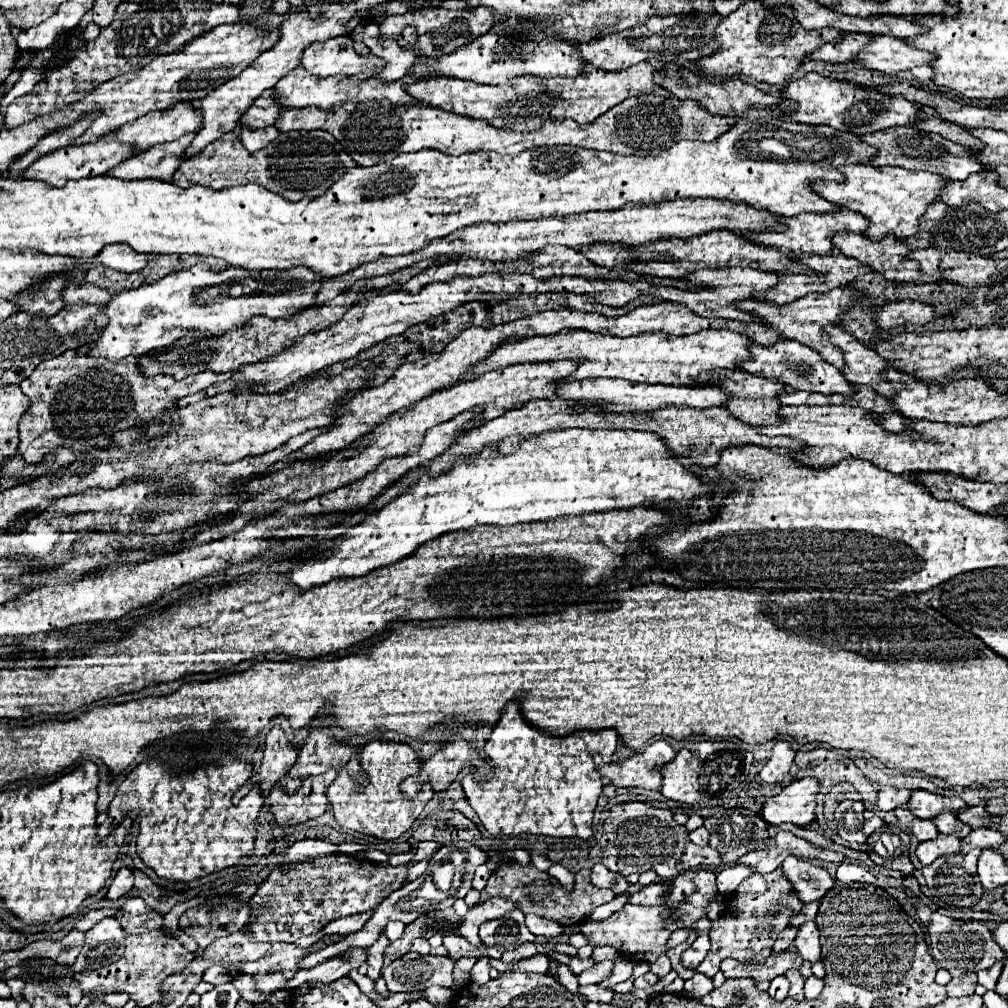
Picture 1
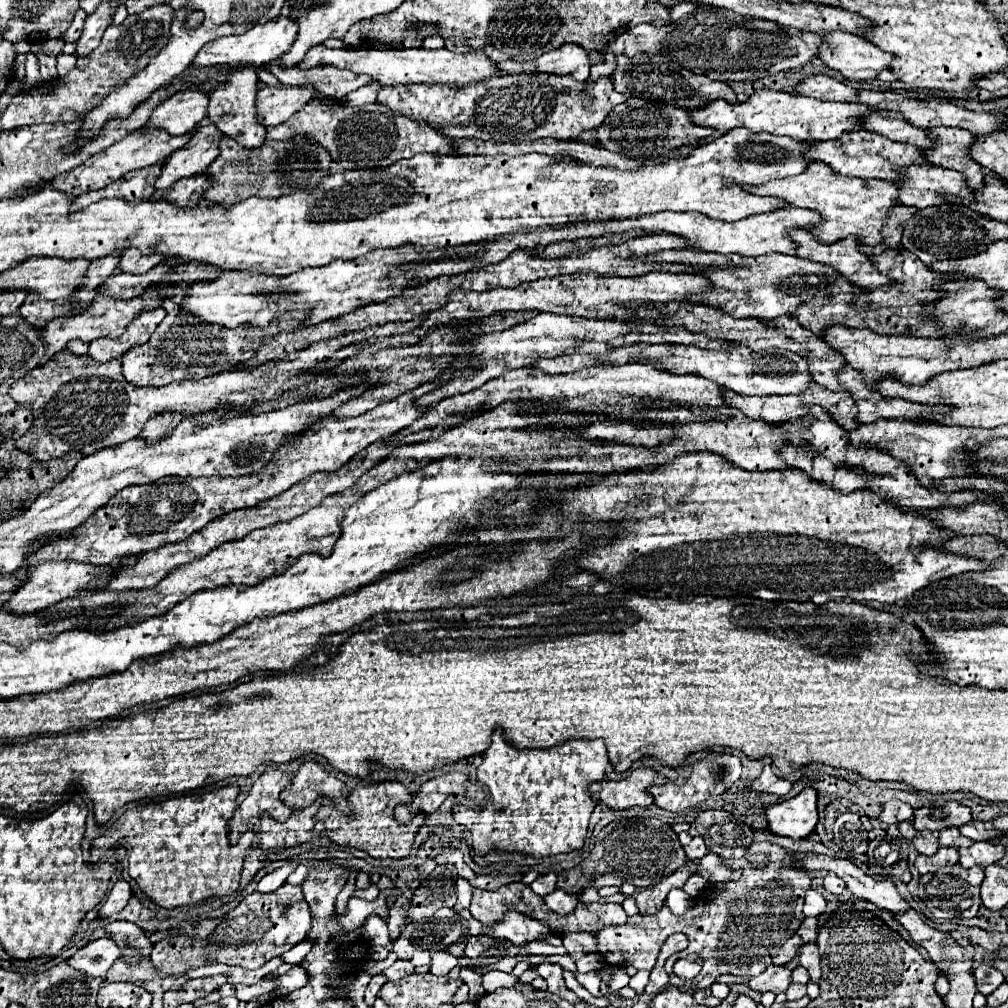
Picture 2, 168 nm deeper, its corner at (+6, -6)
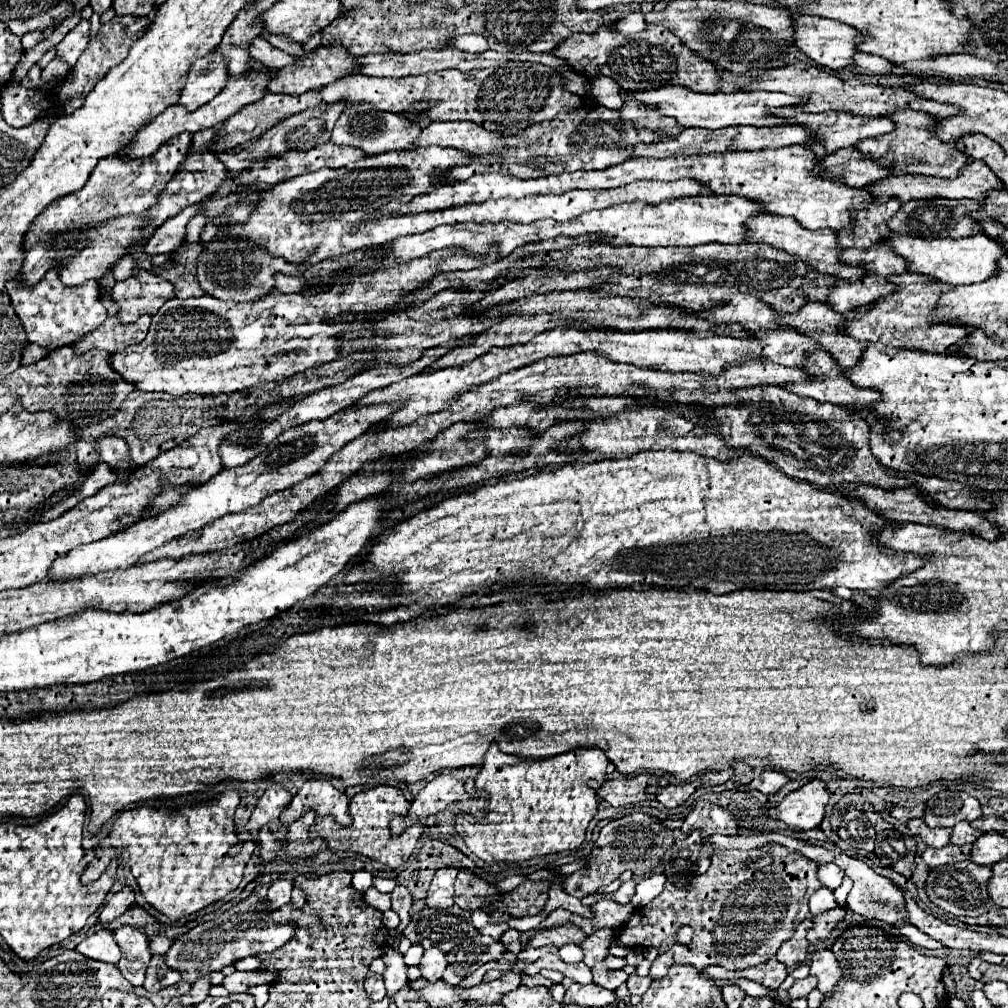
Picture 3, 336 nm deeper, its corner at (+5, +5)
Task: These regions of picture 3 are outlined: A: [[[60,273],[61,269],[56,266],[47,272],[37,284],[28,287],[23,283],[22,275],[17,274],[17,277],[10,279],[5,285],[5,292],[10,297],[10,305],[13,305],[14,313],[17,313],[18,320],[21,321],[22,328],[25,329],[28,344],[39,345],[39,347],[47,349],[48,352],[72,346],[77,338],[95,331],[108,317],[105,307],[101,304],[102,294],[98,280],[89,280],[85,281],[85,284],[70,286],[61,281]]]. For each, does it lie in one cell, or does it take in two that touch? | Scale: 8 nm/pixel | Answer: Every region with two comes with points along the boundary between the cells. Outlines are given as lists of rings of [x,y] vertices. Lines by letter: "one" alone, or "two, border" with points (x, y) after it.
A: one

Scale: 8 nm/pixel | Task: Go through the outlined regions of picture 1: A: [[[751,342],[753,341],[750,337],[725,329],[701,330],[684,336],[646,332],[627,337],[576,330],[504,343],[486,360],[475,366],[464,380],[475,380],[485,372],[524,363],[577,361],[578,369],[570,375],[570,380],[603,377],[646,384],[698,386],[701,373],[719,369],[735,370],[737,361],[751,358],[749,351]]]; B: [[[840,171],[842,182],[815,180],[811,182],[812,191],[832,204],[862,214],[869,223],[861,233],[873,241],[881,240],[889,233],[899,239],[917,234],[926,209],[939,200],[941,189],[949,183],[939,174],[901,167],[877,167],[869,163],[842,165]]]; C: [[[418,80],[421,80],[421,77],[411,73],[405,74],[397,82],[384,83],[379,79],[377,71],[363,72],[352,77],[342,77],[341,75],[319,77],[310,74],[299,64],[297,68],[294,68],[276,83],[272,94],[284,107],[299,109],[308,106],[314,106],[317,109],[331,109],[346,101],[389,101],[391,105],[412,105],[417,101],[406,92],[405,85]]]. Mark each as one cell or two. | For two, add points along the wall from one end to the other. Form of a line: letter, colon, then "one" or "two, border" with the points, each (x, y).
A: one
B: one
C: one

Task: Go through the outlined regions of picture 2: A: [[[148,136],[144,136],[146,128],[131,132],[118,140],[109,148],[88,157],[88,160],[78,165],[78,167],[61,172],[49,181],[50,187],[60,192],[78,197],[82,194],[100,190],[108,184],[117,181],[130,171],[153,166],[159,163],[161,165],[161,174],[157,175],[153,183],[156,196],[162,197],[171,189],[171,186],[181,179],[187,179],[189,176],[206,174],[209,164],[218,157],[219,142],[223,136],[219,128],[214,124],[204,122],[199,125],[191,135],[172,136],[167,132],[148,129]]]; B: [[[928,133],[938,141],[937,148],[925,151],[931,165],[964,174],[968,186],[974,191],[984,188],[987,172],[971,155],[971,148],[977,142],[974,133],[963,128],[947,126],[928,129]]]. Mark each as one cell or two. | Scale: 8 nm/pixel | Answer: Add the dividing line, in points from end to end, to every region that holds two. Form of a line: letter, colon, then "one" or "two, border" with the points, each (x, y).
A: two, border (189, 135), (181, 147), (170, 152), (159, 163)
B: one

